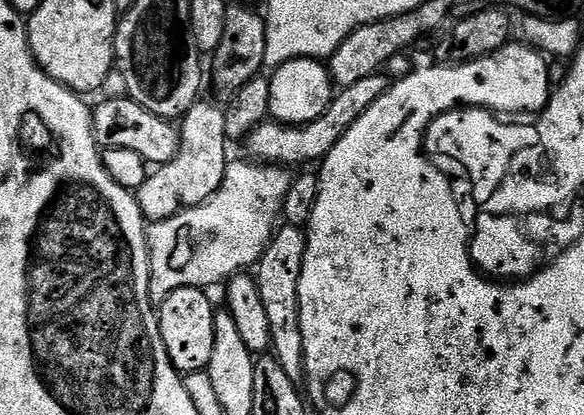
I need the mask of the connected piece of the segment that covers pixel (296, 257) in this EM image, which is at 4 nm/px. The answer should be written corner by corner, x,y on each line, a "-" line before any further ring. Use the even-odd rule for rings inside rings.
280,225
275,228
274,234
269,239
266,249
260,254
260,262
255,264
254,278
258,285
258,293
262,297
262,305
266,309
266,318
270,321
271,354
286,369
286,377
294,381
304,378
304,350
302,349
302,335
300,333
300,302
298,301
298,281
300,269
304,260
304,241
306,235
299,227

